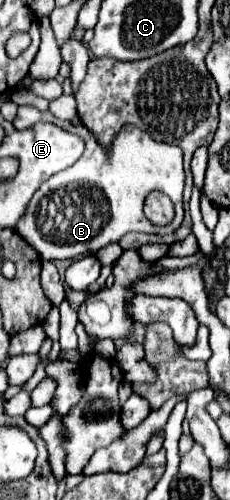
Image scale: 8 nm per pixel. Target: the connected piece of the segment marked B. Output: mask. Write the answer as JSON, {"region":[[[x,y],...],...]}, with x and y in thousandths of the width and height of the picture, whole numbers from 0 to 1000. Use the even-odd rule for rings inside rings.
{"region":[[[261,242],[261,254],[348,270],[374,282],[374,302],[330,330],[226,350],[174,370],[104,422],[104,434],[70,446],[70,466],[87,466],[183,518],[339,518],[383,506],[409,510],[426,498],[504,486],[565,462],[739,470],[783,454],[800,438],[800,334],[783,294],[687,286],[583,250],[539,250],[470,298],[435,290],[365,250],[322,254],[296,242]],[[661,382],[722,386],[757,406],[765,434],[722,454],[661,450],[617,422],[626,398]]]}

